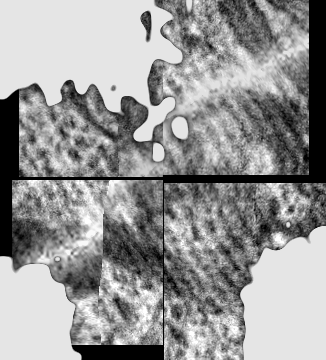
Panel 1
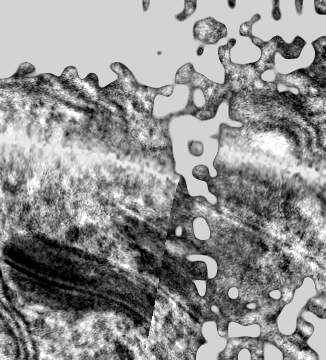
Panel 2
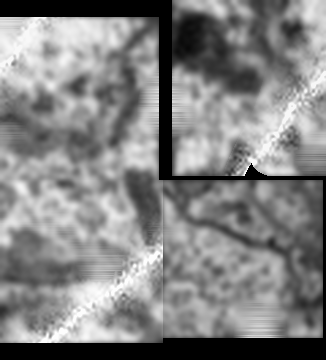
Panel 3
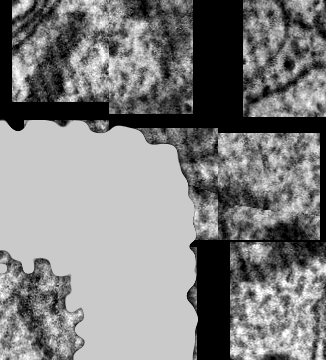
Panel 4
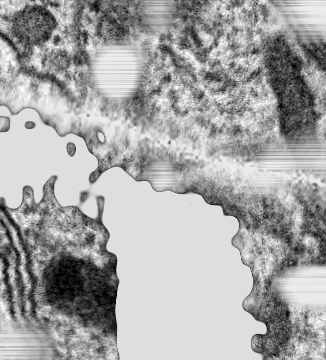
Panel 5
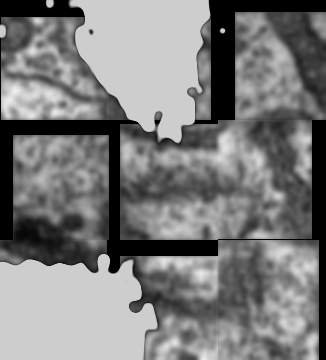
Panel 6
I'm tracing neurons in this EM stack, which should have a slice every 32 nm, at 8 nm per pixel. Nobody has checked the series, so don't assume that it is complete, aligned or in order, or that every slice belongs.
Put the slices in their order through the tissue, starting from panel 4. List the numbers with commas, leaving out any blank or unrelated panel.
4, 3, 5, 6, 1, 2

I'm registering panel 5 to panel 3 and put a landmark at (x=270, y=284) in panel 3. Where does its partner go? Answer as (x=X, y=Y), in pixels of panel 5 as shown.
(x=130, y=158)

